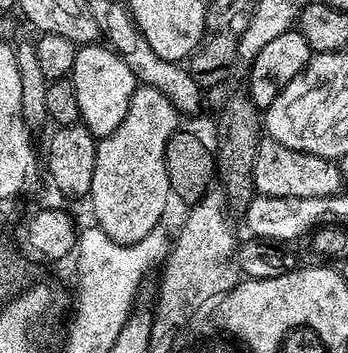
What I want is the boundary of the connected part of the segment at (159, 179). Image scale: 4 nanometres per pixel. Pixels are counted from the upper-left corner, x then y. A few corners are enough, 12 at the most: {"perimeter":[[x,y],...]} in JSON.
{"perimeter":[[149,85],[97,144],[97,226],[140,242],[172,199],[166,143],[182,121]]}

